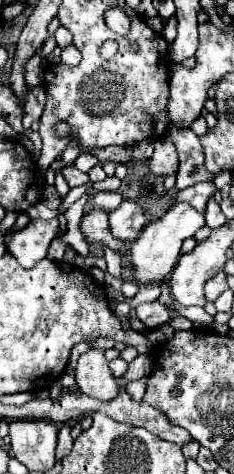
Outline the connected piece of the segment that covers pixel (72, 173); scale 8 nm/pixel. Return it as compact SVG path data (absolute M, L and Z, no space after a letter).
M74 163L62 167L62 173L64 173L64 179L68 181L70 187L78 187L78 185L86 185L86 183L88 183L88 173L78 171Z

